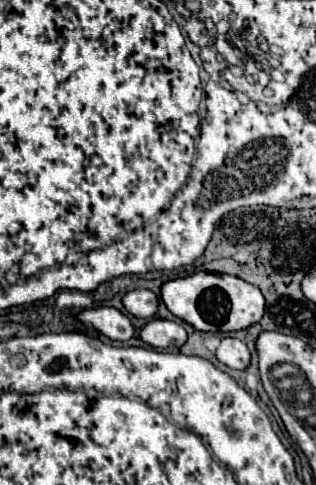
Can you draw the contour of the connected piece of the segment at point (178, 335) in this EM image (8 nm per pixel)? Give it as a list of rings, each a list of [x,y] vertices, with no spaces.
[[[152,318],[142,330],[140,338],[154,346],[154,348],[168,348],[168,346],[182,346],[186,342],[186,330],[170,320]]]

